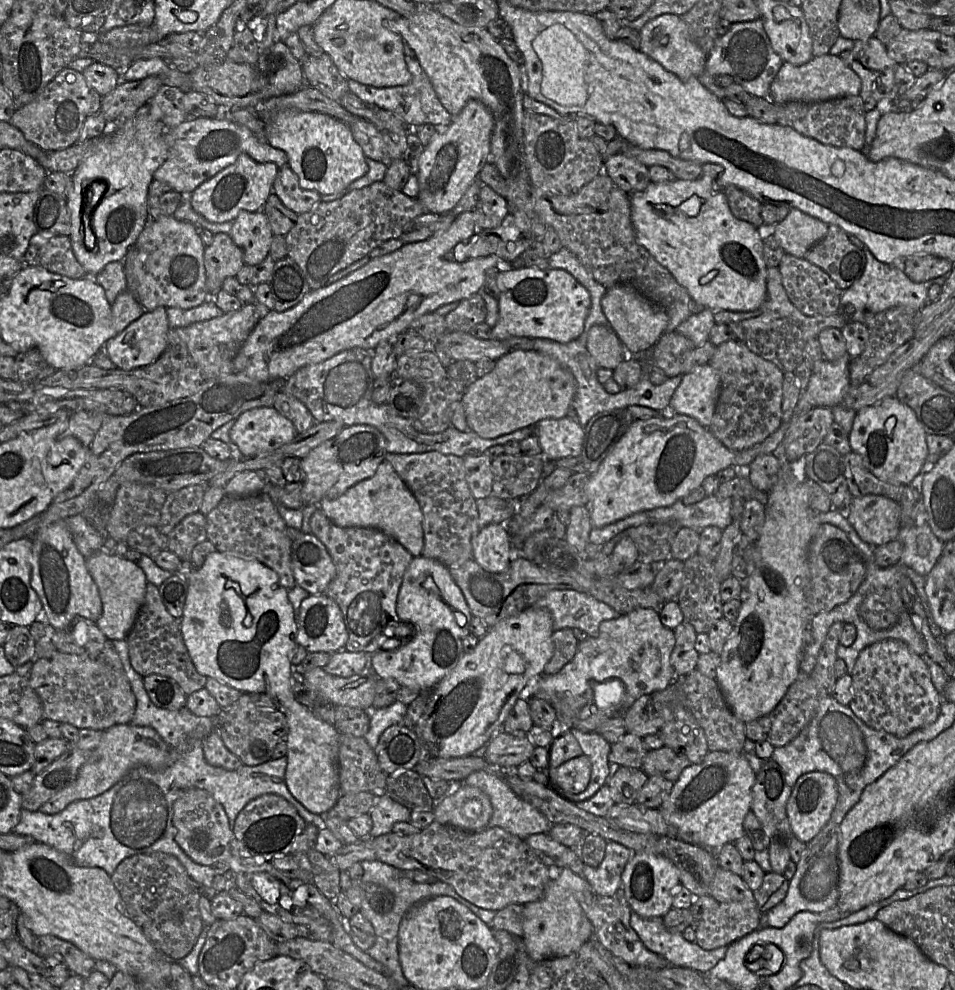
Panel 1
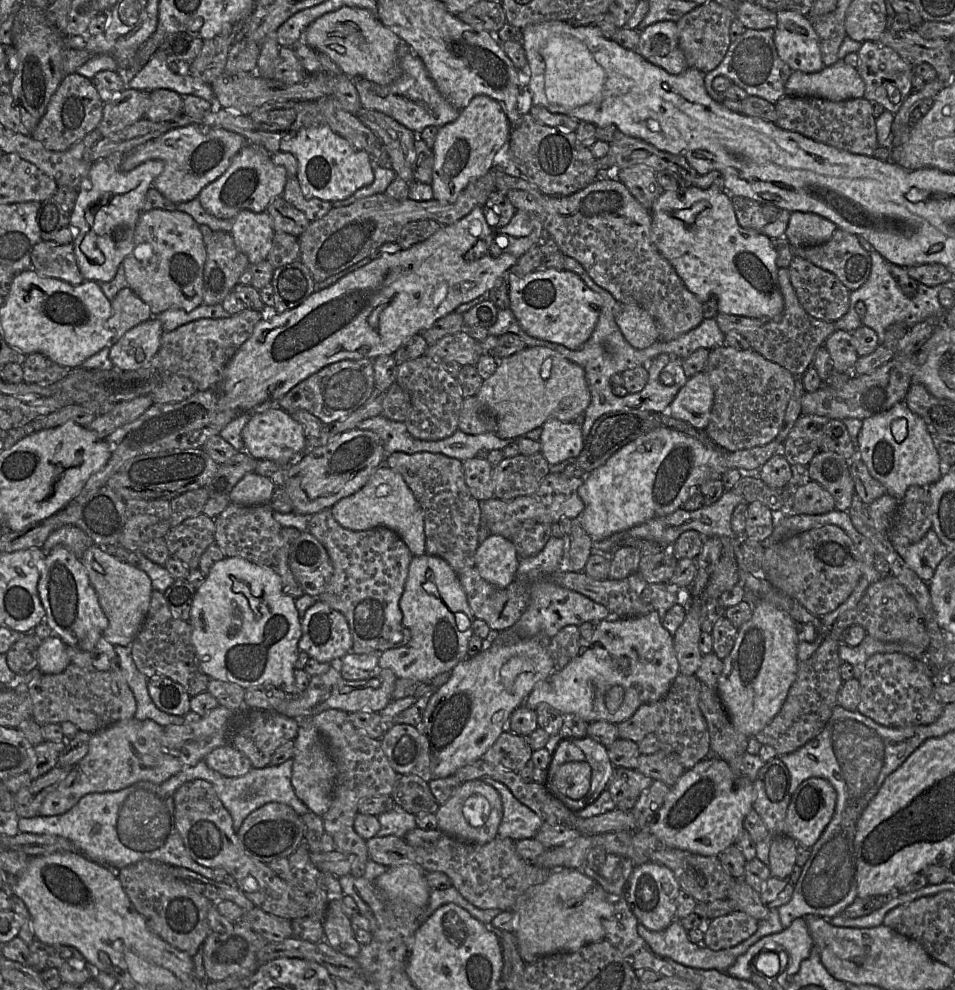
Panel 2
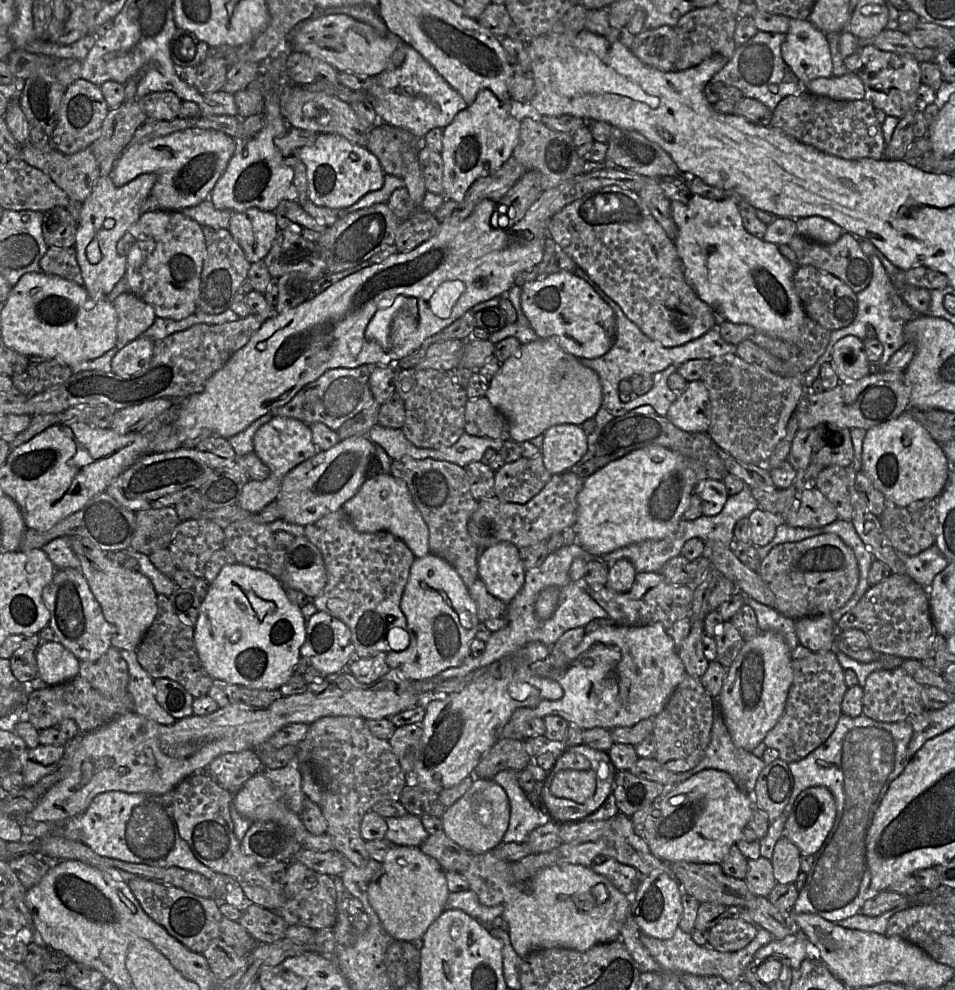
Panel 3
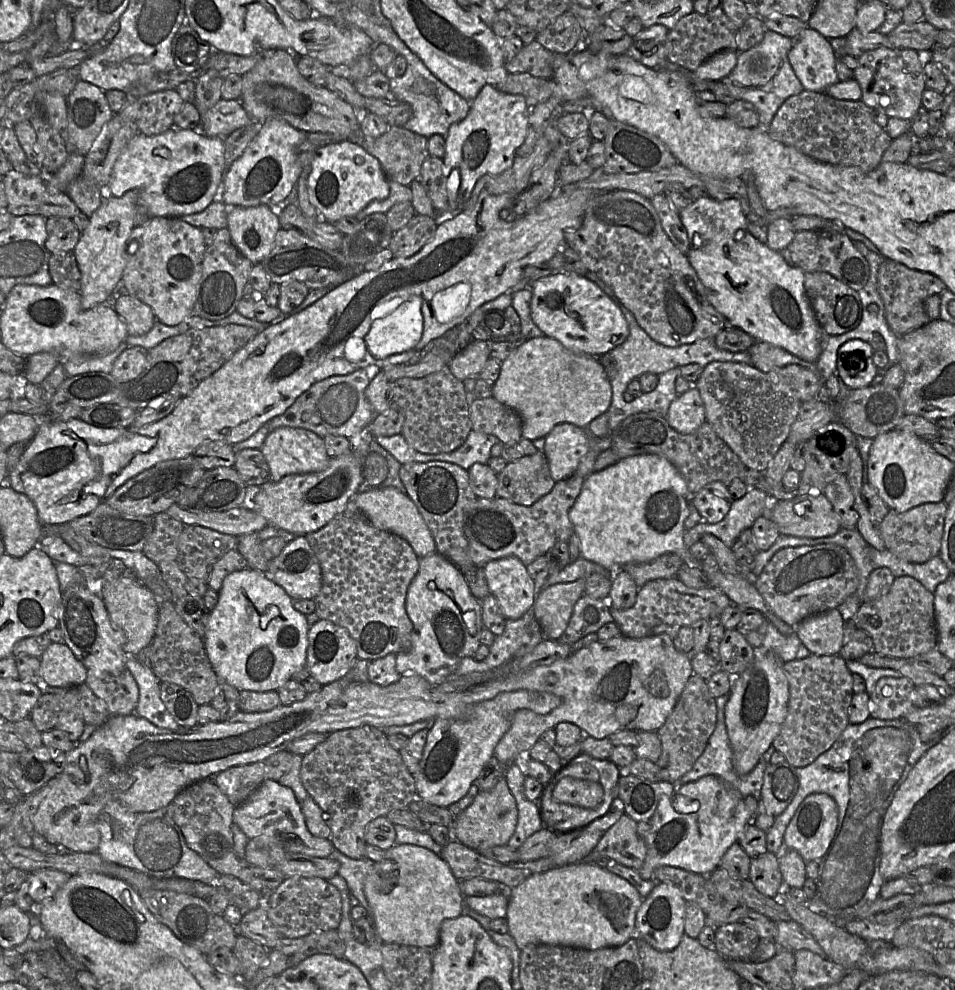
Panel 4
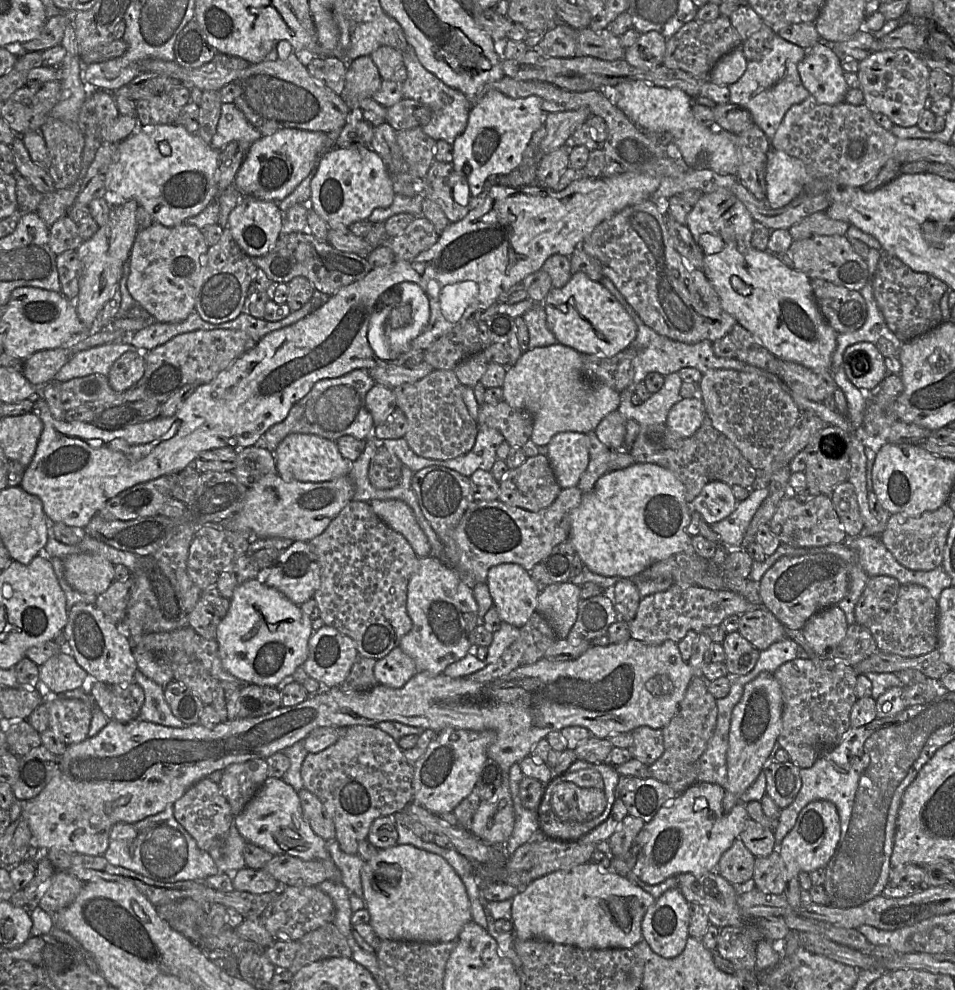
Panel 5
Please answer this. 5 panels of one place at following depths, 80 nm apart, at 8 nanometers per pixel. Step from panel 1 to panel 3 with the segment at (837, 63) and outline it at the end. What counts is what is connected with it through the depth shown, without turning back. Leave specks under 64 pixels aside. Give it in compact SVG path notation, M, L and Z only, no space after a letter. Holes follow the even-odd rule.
M848 71L842 76L820 77L806 83L804 90L832 100L864 99L864 85L856 72Z

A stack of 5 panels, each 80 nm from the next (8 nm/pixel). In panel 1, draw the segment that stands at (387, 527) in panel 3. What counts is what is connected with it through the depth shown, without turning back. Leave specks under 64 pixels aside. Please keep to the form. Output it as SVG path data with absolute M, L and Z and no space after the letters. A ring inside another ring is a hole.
M385 460L380 463L372 477L358 482L338 497L321 500L318 509L338 527L383 531L401 544L413 557L422 556L423 513L411 491Z

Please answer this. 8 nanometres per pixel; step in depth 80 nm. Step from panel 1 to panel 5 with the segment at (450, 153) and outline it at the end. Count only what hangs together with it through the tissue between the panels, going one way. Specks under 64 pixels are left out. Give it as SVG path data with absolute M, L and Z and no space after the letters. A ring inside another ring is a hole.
M490 90L471 107L464 132L452 144L451 162L454 170L466 179L471 197L482 193L490 176L507 175L520 165L532 135L545 125L547 113L541 105L541 98L535 95L511 98L500 91Z

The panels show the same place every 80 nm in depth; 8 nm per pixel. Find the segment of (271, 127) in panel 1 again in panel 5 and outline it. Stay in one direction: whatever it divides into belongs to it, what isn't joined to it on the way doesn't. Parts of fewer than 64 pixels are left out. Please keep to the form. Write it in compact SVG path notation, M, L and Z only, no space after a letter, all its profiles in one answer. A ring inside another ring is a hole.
M364 146L340 147L321 158L311 181L309 207L330 229L348 228L354 222L367 220L374 209L389 207L394 195L391 174L374 150Z

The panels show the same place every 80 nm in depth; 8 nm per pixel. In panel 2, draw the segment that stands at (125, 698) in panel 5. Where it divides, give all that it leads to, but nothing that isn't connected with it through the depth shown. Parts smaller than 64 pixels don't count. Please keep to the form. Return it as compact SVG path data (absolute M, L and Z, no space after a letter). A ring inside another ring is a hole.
M103 636L98 640L94 649L85 651L67 646L67 654L71 663L89 671L107 671L119 666L119 658L114 646Z

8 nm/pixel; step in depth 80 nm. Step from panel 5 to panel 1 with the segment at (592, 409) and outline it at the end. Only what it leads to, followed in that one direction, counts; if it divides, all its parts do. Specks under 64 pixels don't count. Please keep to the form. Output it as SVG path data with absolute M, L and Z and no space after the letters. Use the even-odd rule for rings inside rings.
M513 350L496 360L493 371L478 378L462 395L467 424L482 438L497 438L518 429L535 426L543 419L563 418L571 408L577 384L572 372L553 357L536 350Z

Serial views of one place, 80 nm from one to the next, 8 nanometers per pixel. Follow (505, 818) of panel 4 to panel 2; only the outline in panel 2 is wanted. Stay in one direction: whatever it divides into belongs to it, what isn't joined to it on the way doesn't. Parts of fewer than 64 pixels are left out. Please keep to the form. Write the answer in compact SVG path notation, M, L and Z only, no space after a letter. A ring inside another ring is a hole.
M482 779L462 782L454 794L436 812L438 829L463 842L486 844L498 836L503 816L501 796Z

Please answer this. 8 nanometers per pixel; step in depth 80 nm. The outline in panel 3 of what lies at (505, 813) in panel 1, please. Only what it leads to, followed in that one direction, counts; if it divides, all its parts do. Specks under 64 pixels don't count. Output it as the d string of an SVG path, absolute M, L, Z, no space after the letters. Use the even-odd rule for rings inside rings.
M501 771L492 780L505 790L510 803L509 825L503 836L503 843L526 842L535 828L551 820L541 807L541 802L532 802L522 789L518 771Z

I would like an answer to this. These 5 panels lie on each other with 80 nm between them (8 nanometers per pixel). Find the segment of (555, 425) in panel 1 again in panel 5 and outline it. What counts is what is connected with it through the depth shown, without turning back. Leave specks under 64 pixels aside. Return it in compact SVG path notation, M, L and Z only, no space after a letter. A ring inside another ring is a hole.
M560 432L552 437L547 458L562 489L577 486L589 463L588 437L580 432Z

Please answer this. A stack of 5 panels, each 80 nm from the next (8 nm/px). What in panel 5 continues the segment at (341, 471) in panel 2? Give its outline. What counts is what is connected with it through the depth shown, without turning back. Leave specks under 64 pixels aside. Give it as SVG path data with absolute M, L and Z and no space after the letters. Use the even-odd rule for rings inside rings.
M267 474L248 489L242 507L232 517L221 522L222 528L252 537L283 537L308 542L327 528L352 500L353 492L354 485L349 475L325 482L301 482L296 479L285 480L279 474Z

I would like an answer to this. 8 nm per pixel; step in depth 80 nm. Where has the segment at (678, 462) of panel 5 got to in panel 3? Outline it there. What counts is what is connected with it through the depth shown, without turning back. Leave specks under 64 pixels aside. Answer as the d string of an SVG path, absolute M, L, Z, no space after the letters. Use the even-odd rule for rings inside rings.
M643 405L614 417L602 428L592 458L596 467L601 469L635 450L659 445L682 454L688 460L689 466L696 475L697 484L707 479L722 481L729 472L713 443L715 442L708 432L687 433L672 424L666 416L656 414L651 406Z

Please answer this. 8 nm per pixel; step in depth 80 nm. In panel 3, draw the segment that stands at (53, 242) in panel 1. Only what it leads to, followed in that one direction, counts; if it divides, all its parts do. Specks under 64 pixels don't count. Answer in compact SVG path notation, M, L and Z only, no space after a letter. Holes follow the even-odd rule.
M74 246L69 248L48 247L39 265L41 271L48 275L58 276L83 285L83 277L76 259Z

